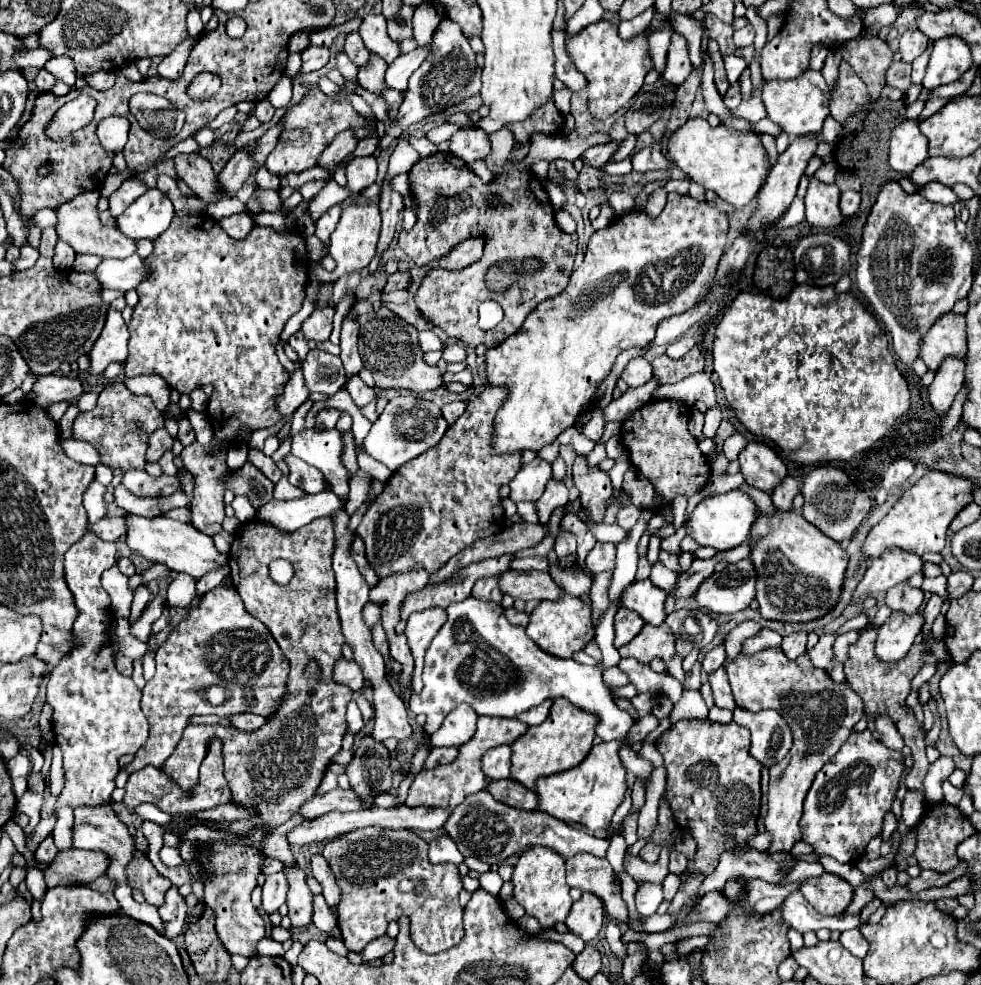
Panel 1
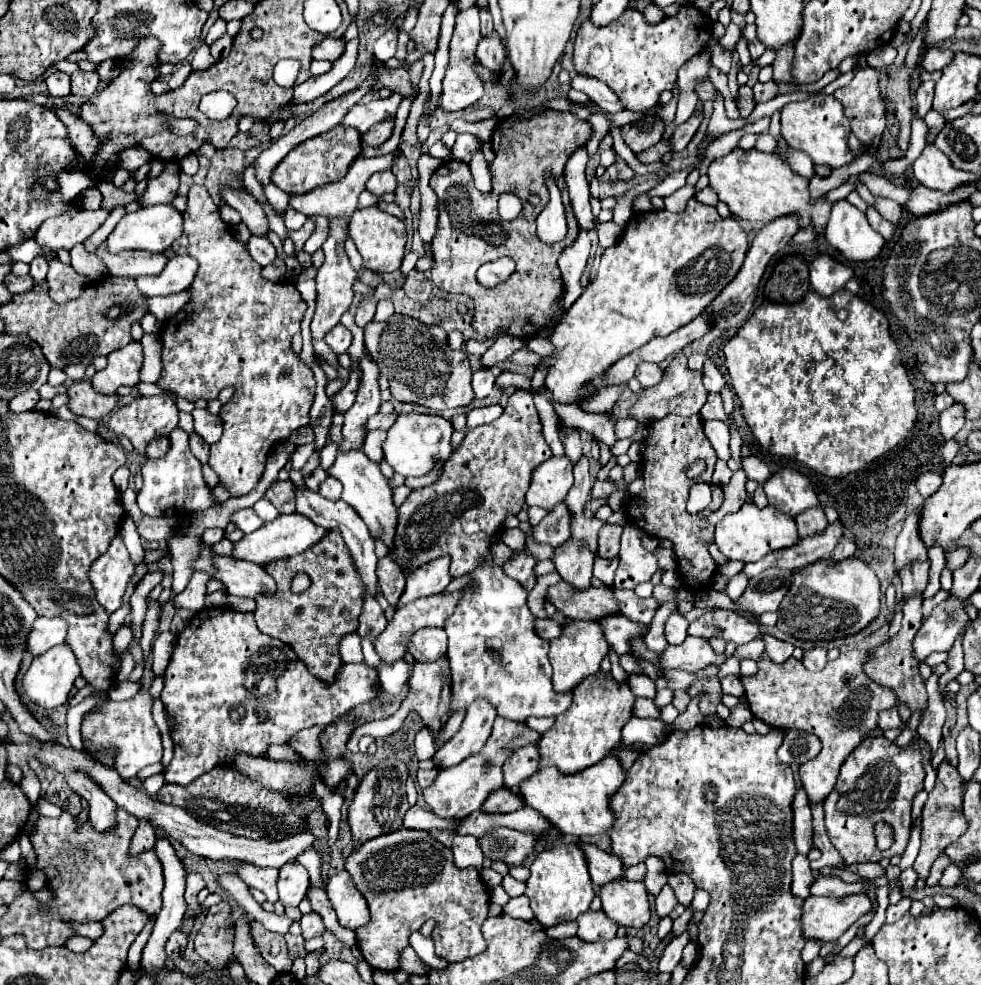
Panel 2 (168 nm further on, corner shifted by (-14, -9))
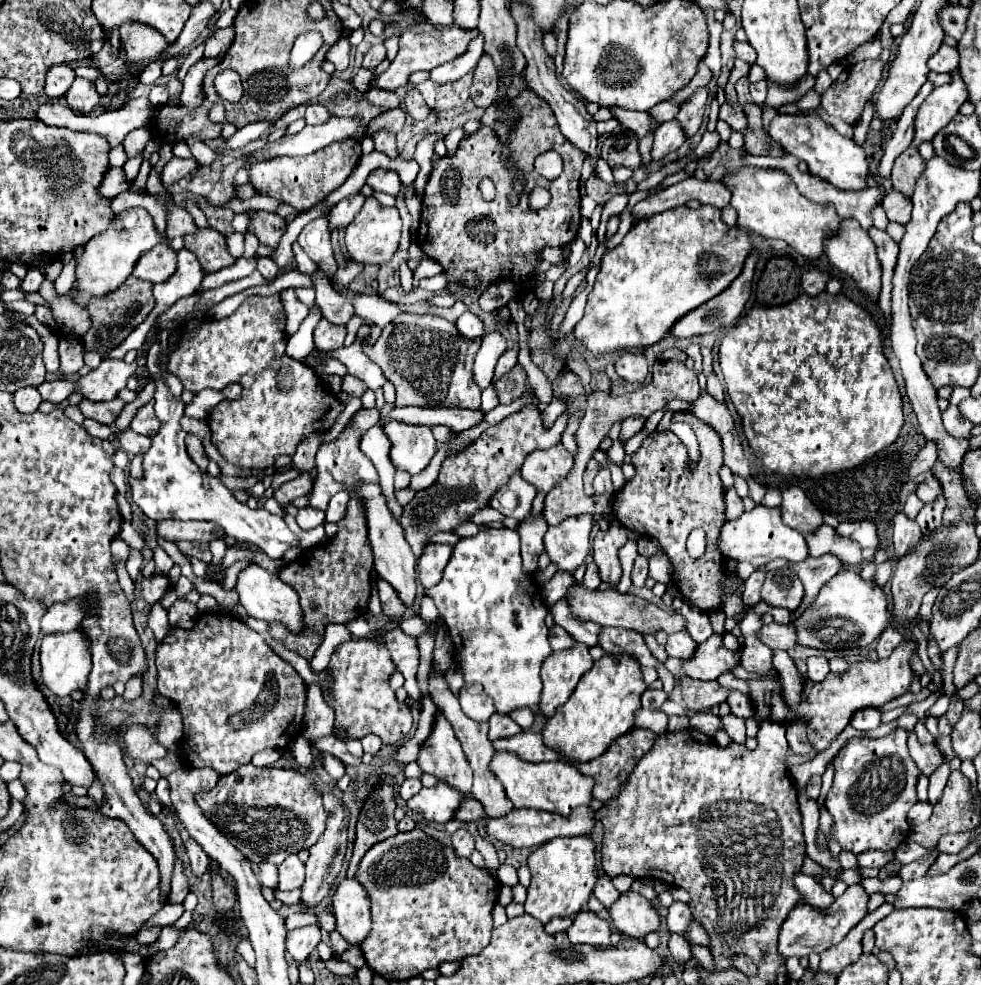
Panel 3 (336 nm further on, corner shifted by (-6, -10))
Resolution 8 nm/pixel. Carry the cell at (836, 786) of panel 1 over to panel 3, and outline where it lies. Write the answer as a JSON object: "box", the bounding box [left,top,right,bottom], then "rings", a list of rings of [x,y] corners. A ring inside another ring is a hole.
{"box":[826,729,922,855],"rings":[[[894,729],[890,735],[882,739],[850,739],[840,753],[834,759],[836,775],[834,783],[826,797],[826,809],[832,815],[832,839],[842,847],[842,851],[850,851],[854,855],[860,855],[868,849],[880,849],[880,851],[896,851],[898,843],[902,843],[908,837],[910,825],[908,825],[908,811],[918,801],[916,797],[916,783],[922,771],[912,761],[908,747],[906,747],[908,733],[904,729]]]}

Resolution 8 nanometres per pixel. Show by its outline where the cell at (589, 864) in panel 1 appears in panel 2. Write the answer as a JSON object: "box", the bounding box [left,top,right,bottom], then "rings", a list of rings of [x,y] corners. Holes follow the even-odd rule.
{"box":[600,878,650,928],"rings":[[[620,878],[610,886],[602,886],[600,900],[606,916],[620,926],[642,928],[650,920],[648,892],[642,882],[628,882]]]}

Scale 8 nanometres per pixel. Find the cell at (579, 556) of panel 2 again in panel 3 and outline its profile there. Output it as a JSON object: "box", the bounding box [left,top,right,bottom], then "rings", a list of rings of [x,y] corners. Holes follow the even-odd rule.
{"box":[544,515,594,573],"rings":[[[594,515],[568,517],[558,527],[550,527],[544,535],[544,547],[550,561],[566,573],[574,573],[590,551],[588,535]]]}

